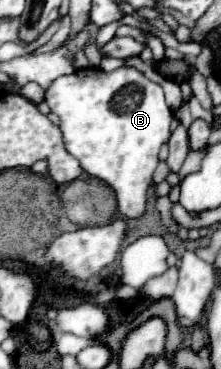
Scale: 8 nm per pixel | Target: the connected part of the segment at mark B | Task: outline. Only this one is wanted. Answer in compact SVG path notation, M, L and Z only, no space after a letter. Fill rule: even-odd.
M131 66L113 72L83 68L57 78L45 90L45 102L61 120L59 128L67 152L79 160L89 176L107 182L115 190L123 216L139 218L145 212L151 174L159 164L159 148L171 136L173 112L165 104L163 88Z

